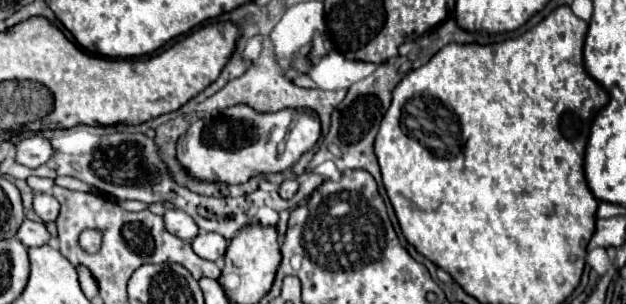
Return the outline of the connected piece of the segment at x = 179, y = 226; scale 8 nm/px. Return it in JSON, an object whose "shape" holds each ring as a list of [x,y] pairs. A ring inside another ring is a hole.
{"shape":[[[168,208],[164,214],[164,224],[168,228],[168,232],[172,232],[174,236],[180,236],[182,240],[192,240],[198,234],[198,226],[196,222],[178,208]]]}

